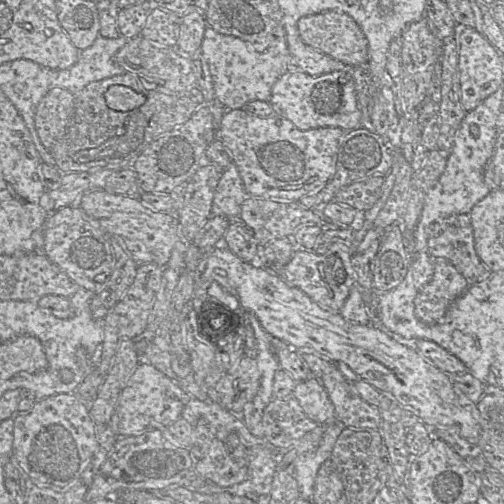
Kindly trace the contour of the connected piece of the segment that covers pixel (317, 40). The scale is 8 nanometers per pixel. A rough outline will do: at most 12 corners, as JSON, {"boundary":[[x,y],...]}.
{"boundary":[[347,14],[301,17],[302,41],[346,66],[368,59],[368,43]]}

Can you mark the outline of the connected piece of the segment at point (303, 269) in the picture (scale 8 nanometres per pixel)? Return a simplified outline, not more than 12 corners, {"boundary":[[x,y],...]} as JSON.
{"boundary":[[350,244],[298,251],[276,275],[339,312],[355,286]]}

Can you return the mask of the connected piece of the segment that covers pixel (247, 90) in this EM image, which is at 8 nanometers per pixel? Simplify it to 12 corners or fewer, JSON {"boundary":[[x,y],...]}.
{"boundary":[[205,29],[201,56],[216,100],[269,102],[292,58],[285,36],[266,51]]}

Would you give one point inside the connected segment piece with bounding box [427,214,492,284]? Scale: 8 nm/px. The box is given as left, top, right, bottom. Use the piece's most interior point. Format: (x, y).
(451, 237)

